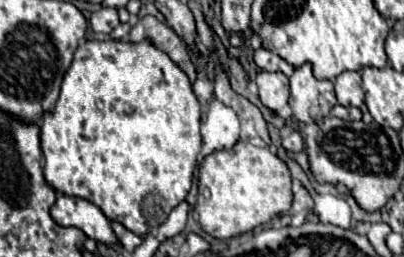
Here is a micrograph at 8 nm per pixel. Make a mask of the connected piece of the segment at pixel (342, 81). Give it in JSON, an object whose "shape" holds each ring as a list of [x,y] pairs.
{"shape":[[[345,71],[335,79],[335,95],[337,103],[343,107],[361,107],[363,105],[363,89],[361,75],[357,71]]]}

